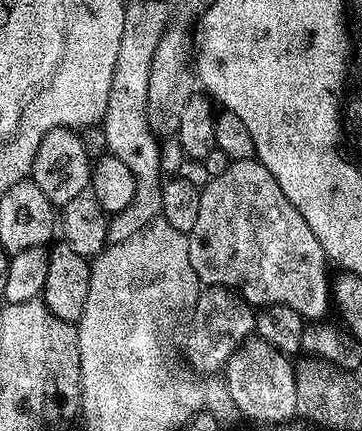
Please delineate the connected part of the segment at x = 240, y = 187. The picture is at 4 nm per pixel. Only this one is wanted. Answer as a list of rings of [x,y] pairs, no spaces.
[[[252,159],[249,161],[232,161],[229,167],[225,167],[223,174],[210,178],[206,183],[207,186],[202,186],[199,189],[197,219],[193,223],[191,232],[187,234],[189,263],[193,263],[193,271],[199,276],[200,282],[204,286],[224,285],[227,289],[234,289],[252,307],[283,304],[287,307],[293,307],[293,311],[297,311],[305,319],[326,318],[328,316],[327,305],[329,309],[329,276],[327,277],[325,269],[327,267],[326,254],[323,252],[321,243],[317,243],[317,235],[313,235],[309,223],[305,223],[301,211],[297,211],[297,207],[293,207],[293,203],[289,203],[289,199],[285,199],[285,191],[281,191],[277,179],[273,179],[273,175],[269,175],[267,168],[258,159]]]

